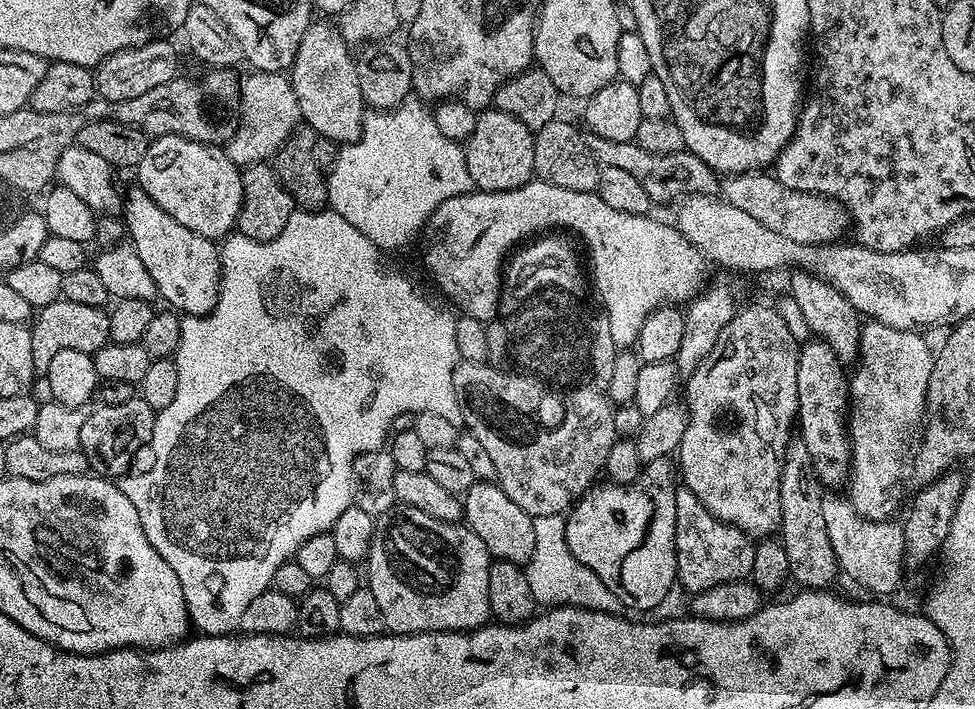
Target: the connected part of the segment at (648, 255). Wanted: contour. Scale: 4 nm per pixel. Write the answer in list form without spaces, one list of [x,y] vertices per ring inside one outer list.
[[[533,178],[518,190],[473,190],[442,202],[422,229],[424,264],[441,294],[453,300],[461,313],[487,322],[494,316],[492,292],[501,291],[502,265],[510,250],[535,237],[542,226],[562,222],[580,228],[581,234],[589,237],[596,259],[596,278],[610,316],[611,341],[617,349],[628,350],[655,308],[683,305],[706,284],[706,261],[700,251],[671,223],[652,219],[651,215],[622,214],[622,210],[606,206],[595,192],[565,190]]]

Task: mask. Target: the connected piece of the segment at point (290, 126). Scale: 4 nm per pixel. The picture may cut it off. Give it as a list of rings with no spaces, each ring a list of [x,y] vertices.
[[[249,71],[249,76],[243,77],[240,85],[240,102],[238,113],[240,121],[236,124],[236,129],[232,132],[228,144],[226,140],[226,151],[228,156],[239,166],[250,164],[263,164],[271,161],[276,152],[290,138],[290,134],[301,123],[300,107],[298,106],[298,94],[294,94],[294,86],[291,79],[284,72],[257,72]]]

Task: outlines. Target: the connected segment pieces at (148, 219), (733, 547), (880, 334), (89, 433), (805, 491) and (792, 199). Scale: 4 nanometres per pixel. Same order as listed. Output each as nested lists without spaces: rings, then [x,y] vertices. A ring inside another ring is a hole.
[[[133,186],[126,192],[126,199],[122,204],[122,219],[127,239],[134,246],[134,250],[138,250],[138,258],[142,258],[150,278],[154,278],[159,299],[164,299],[169,309],[179,310],[184,316],[205,316],[212,312],[220,283],[220,253],[217,245],[202,234],[194,234],[194,230],[186,230],[182,222],[174,222],[174,218],[170,218],[170,214],[166,214],[166,210],[162,210],[162,206],[153,202],[139,186]]]
[[[683,486],[676,489],[676,579],[688,594],[722,586],[722,582],[748,580],[754,566],[756,544],[742,530],[723,524],[694,493]]]
[[[875,322],[865,323],[860,329],[860,354],[855,365],[856,373],[851,373],[850,376],[850,411],[847,418],[848,439],[852,442],[852,470],[846,484],[846,496],[858,515],[868,520],[887,521],[893,515],[891,512],[896,508],[896,491],[900,488],[900,479],[906,476],[910,449],[924,423],[926,390],[930,382],[934,352],[931,347],[928,349],[927,342],[920,336],[923,335],[916,330]]]
[[[139,398],[122,402],[122,406],[100,404],[96,409],[93,407],[86,422],[82,422],[79,451],[83,452],[89,469],[95,475],[105,478],[123,477],[131,469],[128,467],[139,454],[140,448],[147,449],[151,445],[155,421],[156,413]]]
[[[799,442],[789,443],[780,475],[782,510],[778,532],[786,550],[789,577],[793,581],[796,579],[804,590],[831,589],[838,577],[834,549],[826,532],[825,519],[822,518],[822,496],[822,485],[816,479],[816,471],[812,468],[812,459],[806,446]]]
[[[744,172],[727,175],[720,184],[720,192],[728,204],[738,207],[753,216],[762,226],[769,227],[776,234],[785,235],[794,242],[803,244],[837,243],[846,228],[850,226],[847,208],[830,199],[813,192],[791,190],[768,172]]]

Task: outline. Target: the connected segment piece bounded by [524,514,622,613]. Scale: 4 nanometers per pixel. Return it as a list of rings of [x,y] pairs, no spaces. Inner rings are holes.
[[[562,514],[540,515],[534,520],[534,554],[525,565],[527,582],[537,605],[560,607],[574,605],[576,608],[592,609],[595,612],[619,613],[622,606],[614,594],[606,589],[598,574],[582,565],[570,552],[566,542],[566,518]]]

